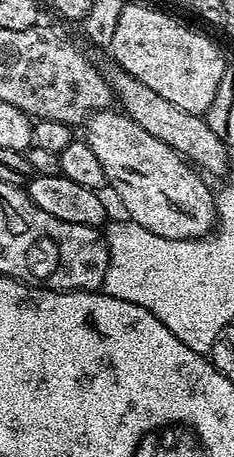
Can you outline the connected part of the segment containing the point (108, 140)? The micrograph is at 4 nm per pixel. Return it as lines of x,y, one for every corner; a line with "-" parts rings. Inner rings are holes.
118,109
97,111
86,120
84,130
86,144
104,165
109,190
114,190
130,214
129,222
169,239
201,239
214,230
218,218
215,192
210,192
207,180
164,141
144,133
136,121

